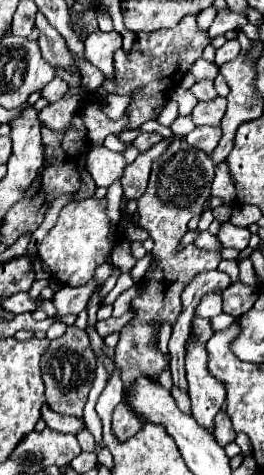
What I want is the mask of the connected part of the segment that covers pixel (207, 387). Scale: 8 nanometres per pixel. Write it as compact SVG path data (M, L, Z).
M190 343L186 347L186 377L188 395L192 401L192 417L208 433L214 433L214 417L226 399L226 389L208 373L206 359L208 355L204 345Z

